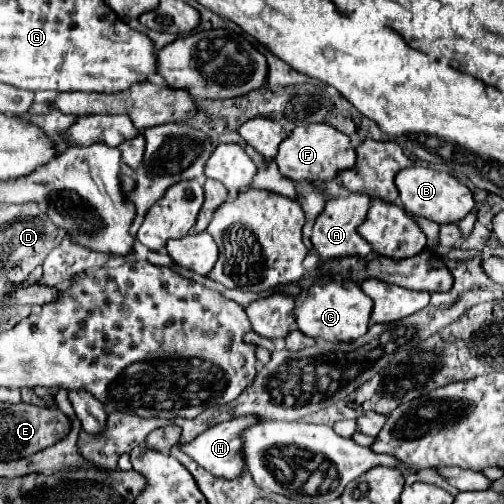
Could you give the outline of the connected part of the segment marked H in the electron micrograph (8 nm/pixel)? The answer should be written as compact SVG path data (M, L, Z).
M243 415L243 417L233 417L229 421L223 421L219 425L209 427L207 431L203 431L201 435L195 437L195 441L191 441L189 445L185 445L185 453L195 459L203 469L207 469L209 473L213 473L219 479L237 479L243 471L245 471L245 457L243 457L243 441L241 441L241 433L251 427L257 425L261 419L259 417L251 417L251 415Z

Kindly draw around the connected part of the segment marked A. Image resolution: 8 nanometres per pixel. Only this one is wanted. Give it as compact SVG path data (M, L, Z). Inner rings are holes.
M349 193L347 197L327 199L325 209L317 217L315 227L313 227L313 235L311 235L311 243L313 243L315 251L319 253L321 261L327 261L333 257L347 257L347 255L357 255L357 257L371 255L369 243L363 237L359 237L359 233L357 233L357 227L365 221L365 215L369 209L369 199L371 197L357 195L357 193Z

